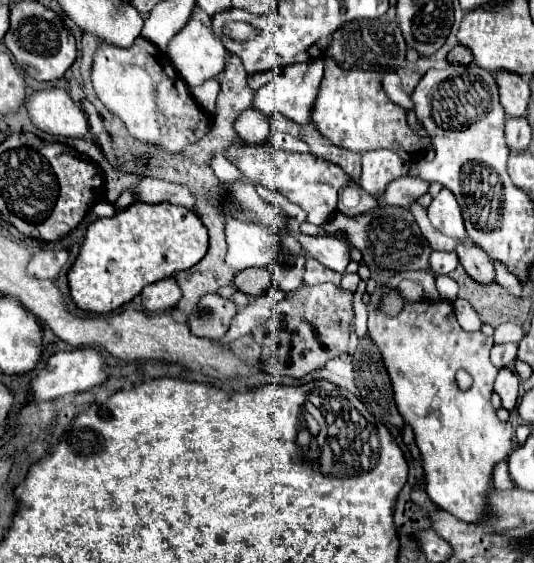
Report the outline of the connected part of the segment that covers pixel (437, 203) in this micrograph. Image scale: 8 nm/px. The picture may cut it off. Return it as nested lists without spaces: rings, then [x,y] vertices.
[[[442,188],[438,196],[434,196],[432,204],[428,206],[428,218],[442,234],[450,238],[466,238],[462,212],[458,210],[458,202],[450,190]]]

